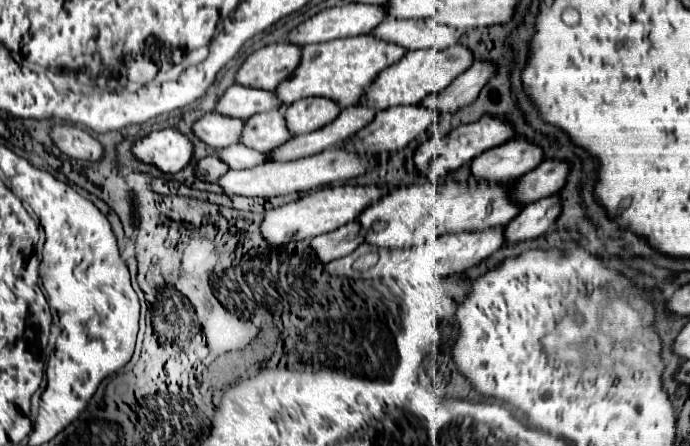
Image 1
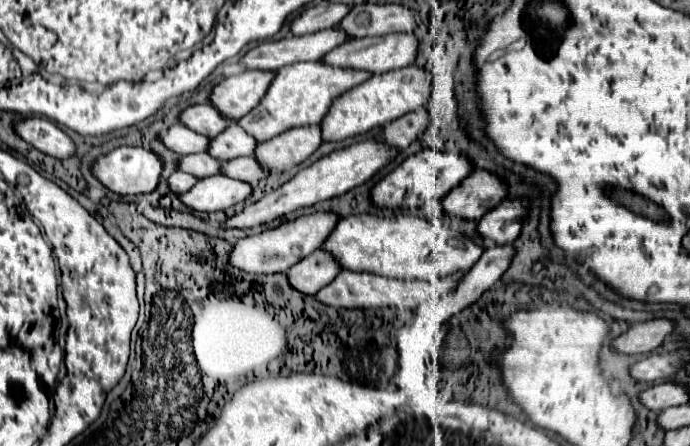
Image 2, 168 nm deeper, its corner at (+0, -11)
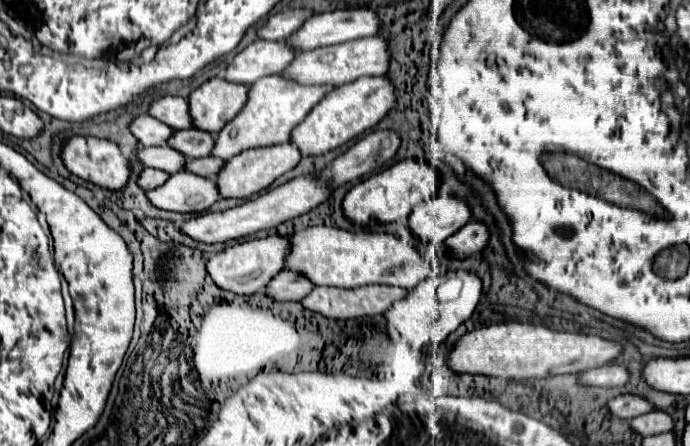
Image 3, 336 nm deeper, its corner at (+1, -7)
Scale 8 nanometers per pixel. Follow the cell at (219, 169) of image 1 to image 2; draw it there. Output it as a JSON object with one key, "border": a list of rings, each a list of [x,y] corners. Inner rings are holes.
{"border":[[[177,171],[177,173],[173,173],[173,175],[169,177],[169,187],[171,187],[171,191],[175,191],[175,193],[185,193],[185,191],[189,191],[191,187],[195,187],[197,181],[199,181],[199,179],[197,179],[195,175]]]}

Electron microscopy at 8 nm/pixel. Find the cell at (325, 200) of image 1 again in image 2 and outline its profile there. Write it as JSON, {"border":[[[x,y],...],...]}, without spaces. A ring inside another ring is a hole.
{"border":[[[317,211],[311,215],[303,215],[303,217],[285,221],[275,229],[265,229],[259,235],[243,237],[235,243],[229,261],[231,261],[231,265],[235,265],[247,273],[283,273],[283,271],[289,271],[295,263],[299,263],[301,259],[305,259],[307,255],[317,251],[323,245],[323,241],[327,241],[327,237],[335,231],[339,219],[341,217],[333,211]]]}

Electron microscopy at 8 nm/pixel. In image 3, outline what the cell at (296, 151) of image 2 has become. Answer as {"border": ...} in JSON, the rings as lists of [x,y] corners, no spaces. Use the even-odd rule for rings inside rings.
{"border":[[[282,143],[274,147],[264,147],[264,149],[248,149],[242,151],[242,155],[232,157],[222,165],[222,169],[216,175],[216,187],[222,199],[248,199],[266,187],[270,187],[280,175],[288,173],[294,169],[300,161],[300,151],[292,143]]]}

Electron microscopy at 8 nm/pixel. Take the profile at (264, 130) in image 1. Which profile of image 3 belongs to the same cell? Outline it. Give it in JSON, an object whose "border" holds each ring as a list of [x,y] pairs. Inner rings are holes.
{"border":[[[182,129],[172,133],[172,137],[168,139],[168,147],[176,149],[184,157],[206,157],[210,155],[210,147],[214,147],[214,137],[206,131]]]}

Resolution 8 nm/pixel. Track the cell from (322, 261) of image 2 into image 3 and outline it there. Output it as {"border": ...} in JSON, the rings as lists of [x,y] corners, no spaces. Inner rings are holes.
{"border":[[[280,271],[266,285],[264,295],[274,301],[300,301],[310,293],[310,283],[306,279],[298,279],[298,275],[290,275],[290,271]]]}

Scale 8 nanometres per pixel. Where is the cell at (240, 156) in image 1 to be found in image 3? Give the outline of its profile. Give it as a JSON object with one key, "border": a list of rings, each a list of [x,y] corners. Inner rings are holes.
{"border":[[[154,145],[154,147],[138,147],[136,157],[140,159],[140,163],[144,167],[154,167],[154,169],[162,169],[166,173],[176,173],[182,171],[182,163],[184,157],[178,155],[178,151],[166,147],[166,145]]]}

